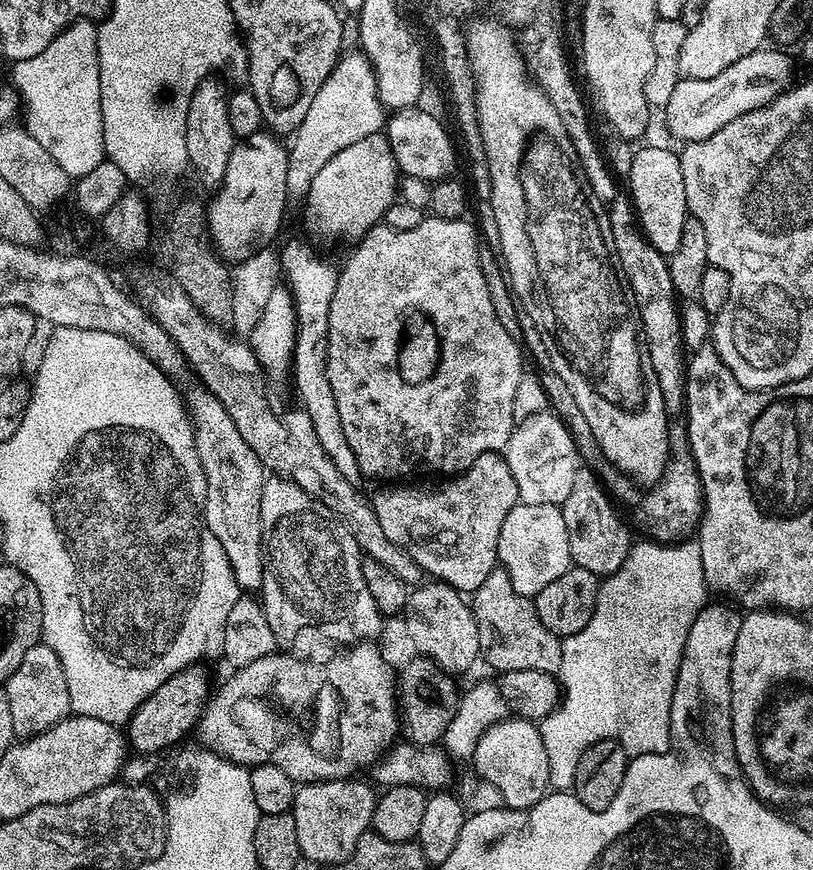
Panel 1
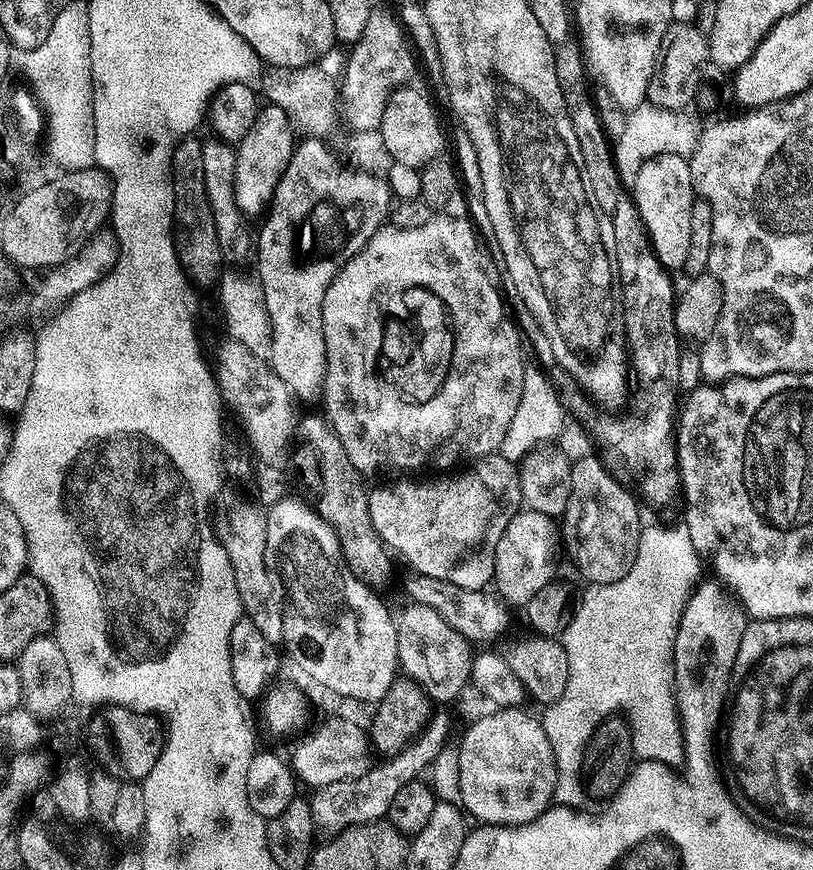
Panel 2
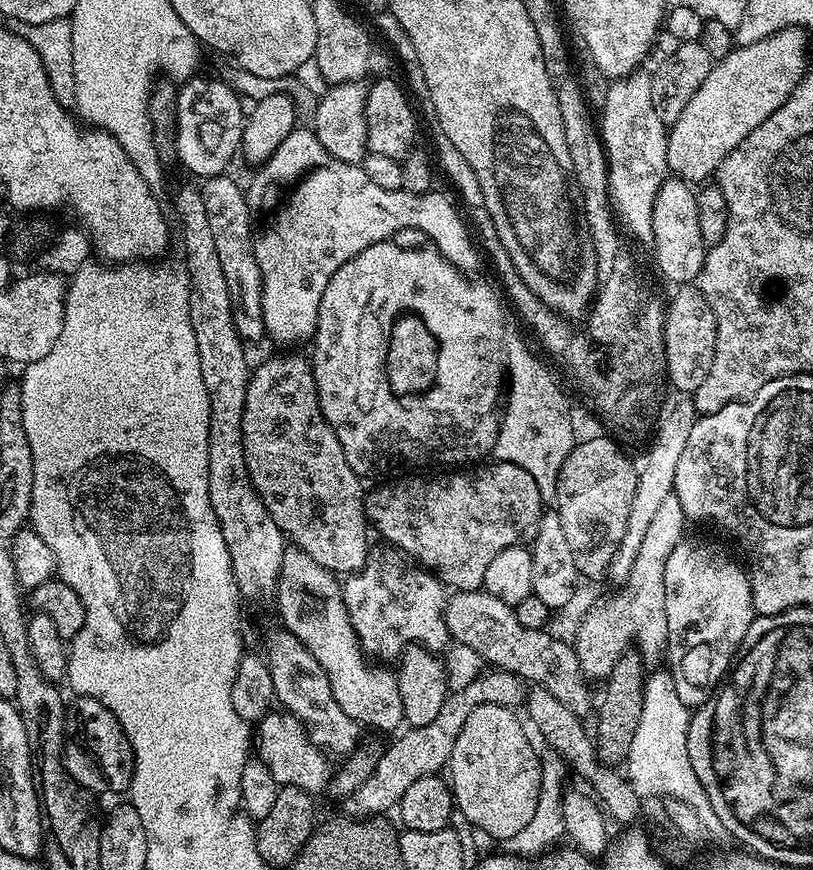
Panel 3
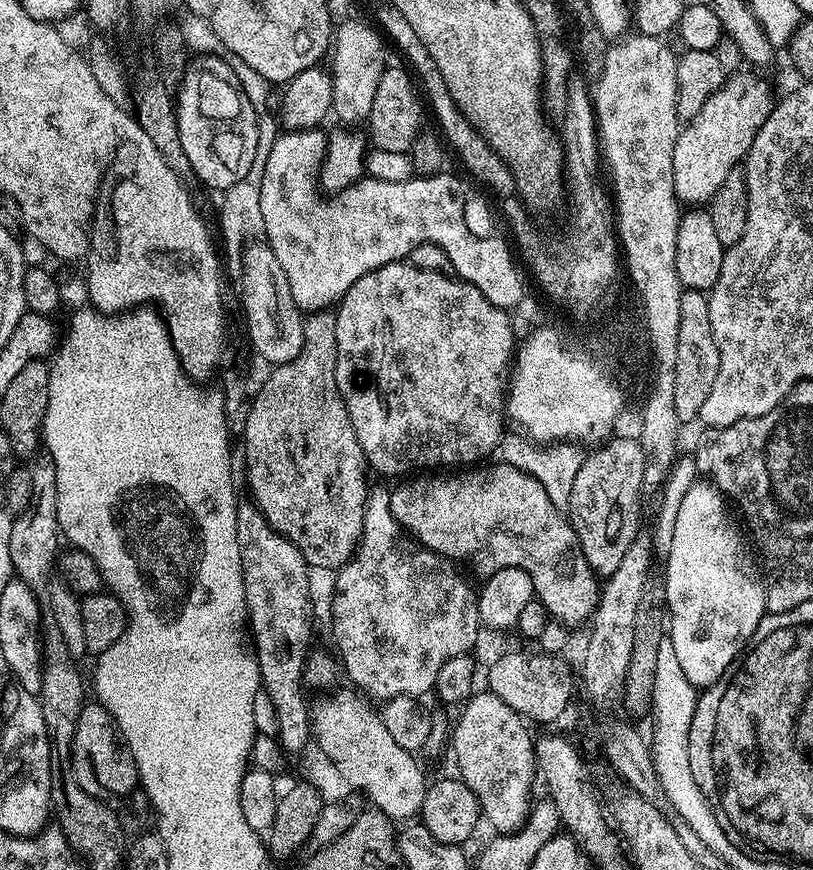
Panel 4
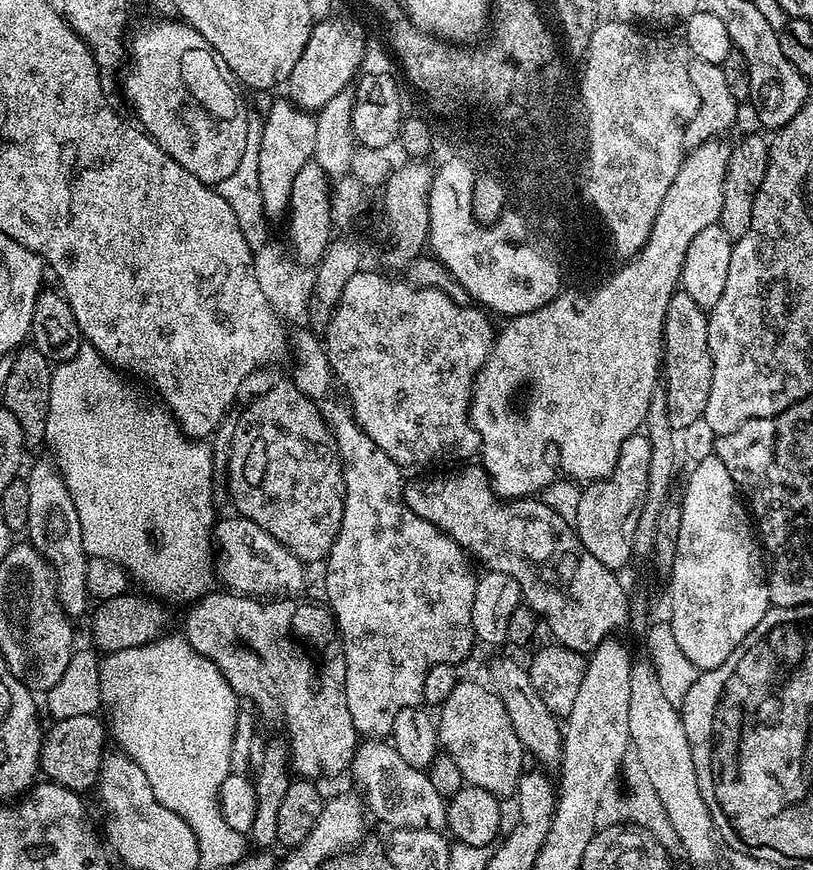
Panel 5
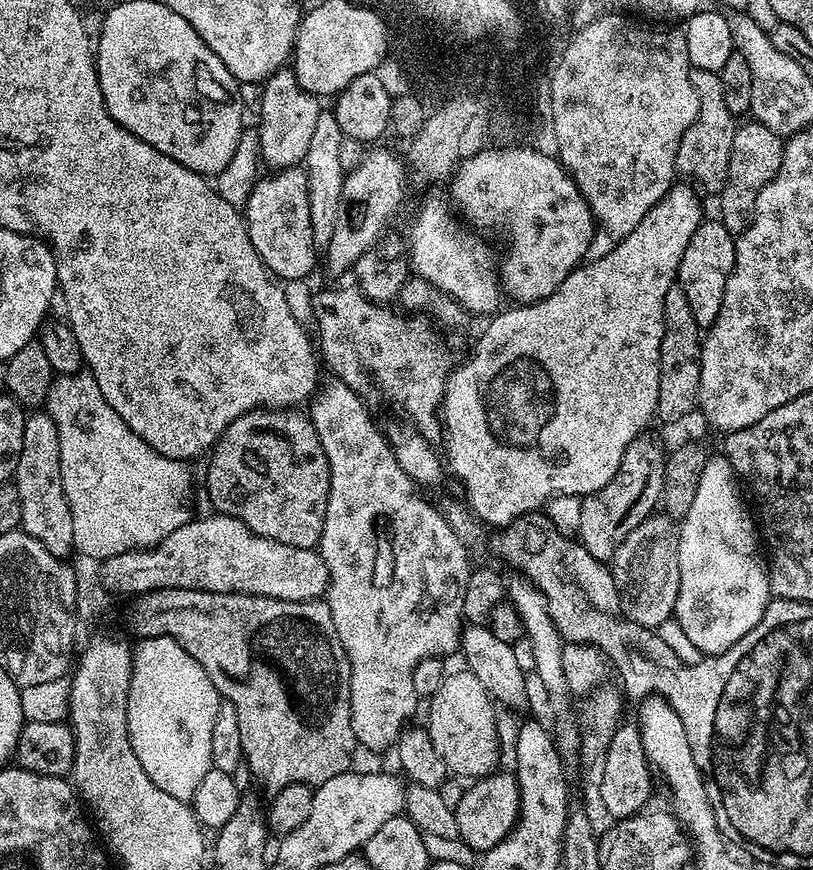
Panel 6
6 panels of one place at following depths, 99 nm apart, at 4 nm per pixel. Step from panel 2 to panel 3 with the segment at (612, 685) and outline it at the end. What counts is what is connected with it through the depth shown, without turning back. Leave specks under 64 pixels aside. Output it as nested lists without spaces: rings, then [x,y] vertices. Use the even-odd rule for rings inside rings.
[[[675,494],[667,496],[651,519],[646,534],[643,535],[642,546],[638,549],[627,580],[619,589],[621,592],[616,592],[609,600],[594,605],[581,618],[580,625],[576,628],[574,647],[581,670],[586,677],[607,678],[619,656],[633,645],[648,662],[658,659],[659,656],[661,659],[665,655],[668,646],[668,627],[664,601],[664,567],[673,546],[680,543],[685,535],[684,524],[686,525],[686,517],[682,510],[682,502],[678,502]]]

